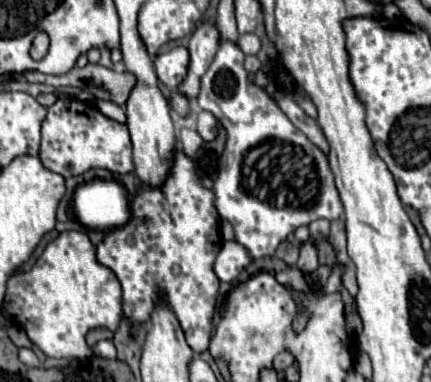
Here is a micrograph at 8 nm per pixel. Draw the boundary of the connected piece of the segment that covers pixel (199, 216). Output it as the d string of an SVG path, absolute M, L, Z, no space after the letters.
M177 152L167 182L157 190L143 186L131 202L131 212L131 220L111 230L97 246L97 260L109 266L123 286L125 316L133 324L147 322L157 296L165 294L191 350L195 350L195 354L205 352L209 348L211 320L219 292L213 262L223 242L213 192L201 186L193 162Z

